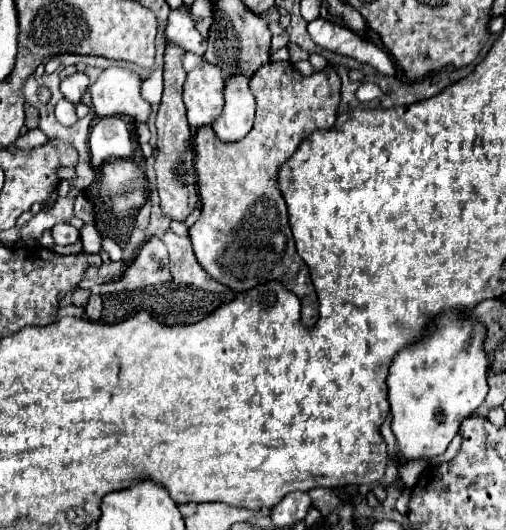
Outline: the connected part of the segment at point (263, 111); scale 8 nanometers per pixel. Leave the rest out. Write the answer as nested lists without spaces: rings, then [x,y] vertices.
[[[266,62],[252,76],[252,92],[256,94],[258,110],[254,128],[238,142],[222,142],[216,138],[212,126],[200,126],[194,136],[194,156],[198,172],[198,194],[202,202],[202,214],[190,228],[190,240],[194,254],[202,268],[218,282],[236,292],[250,290],[256,284],[268,280],[280,280],[302,302],[302,324],[314,326],[318,320],[318,298],[310,280],[308,266],[296,254],[292,230],[288,224],[286,202],[278,188],[278,168],[296,152],[298,144],[318,128],[330,128],[336,122],[340,104],[340,76],[332,66],[326,66],[312,76],[302,76],[290,62]]]

